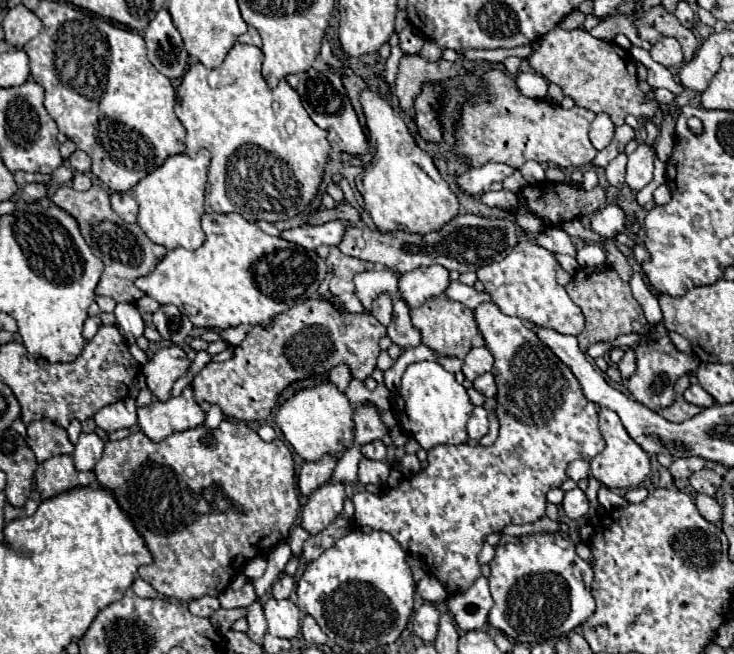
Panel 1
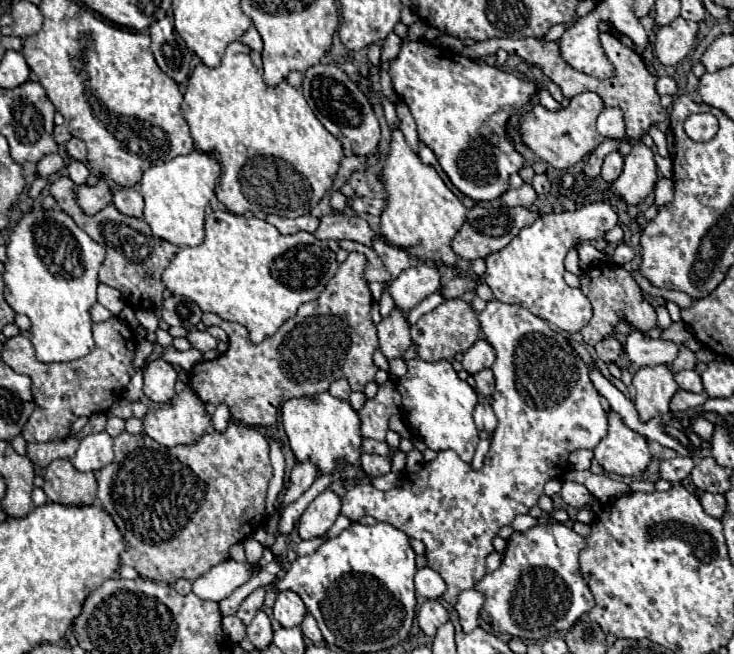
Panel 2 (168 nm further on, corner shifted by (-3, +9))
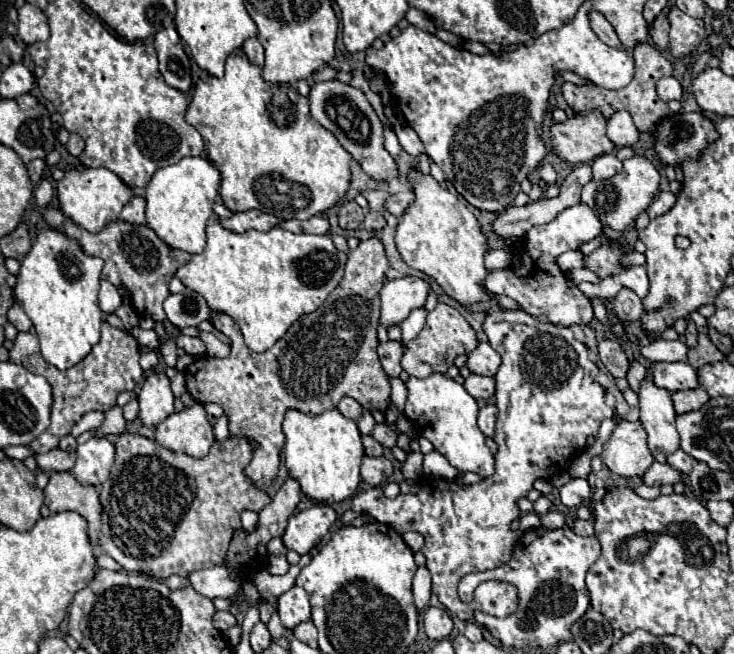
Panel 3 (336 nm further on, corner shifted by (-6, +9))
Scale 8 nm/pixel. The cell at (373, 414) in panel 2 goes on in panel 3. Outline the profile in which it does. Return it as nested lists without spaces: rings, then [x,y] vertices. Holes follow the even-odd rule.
[[[386,423],[376,425],[376,427],[374,427],[374,431],[372,431],[372,437],[374,437],[382,447],[392,449],[392,447],[396,445],[396,433],[394,433]]]

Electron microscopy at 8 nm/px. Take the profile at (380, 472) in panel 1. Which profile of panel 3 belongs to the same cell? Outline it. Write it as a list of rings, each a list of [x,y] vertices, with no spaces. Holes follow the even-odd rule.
[[[382,455],[382,457],[364,457],[362,467],[360,467],[362,479],[372,485],[372,487],[382,487],[390,481],[392,477],[392,463]]]

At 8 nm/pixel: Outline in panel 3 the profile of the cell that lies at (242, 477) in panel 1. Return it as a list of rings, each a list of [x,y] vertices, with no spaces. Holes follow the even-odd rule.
[[[124,431],[122,435],[118,435],[118,441],[116,441],[116,461],[112,465],[112,471],[110,471],[110,477],[108,481],[102,483],[100,487],[100,503],[102,503],[102,539],[100,539],[100,547],[104,553],[108,553],[118,565],[122,565],[122,569],[126,571],[136,571],[136,573],[144,573],[148,577],[154,577],[154,579],[166,579],[170,575],[188,575],[190,571],[198,571],[198,569],[208,569],[208,567],[214,567],[214,565],[220,565],[224,563],[224,557],[226,557],[226,551],[228,551],[228,543],[234,535],[234,531],[240,527],[240,513],[244,509],[256,509],[260,511],[262,507],[266,507],[270,503],[270,497],[266,491],[260,491],[246,475],[244,475],[244,467],[248,465],[248,459],[252,459],[252,445],[248,439],[244,437],[230,437],[226,441],[216,441],[210,449],[210,453],[204,457],[204,459],[192,459],[188,455],[180,455],[180,453],[174,453],[174,451],[168,451],[164,447],[160,447],[156,441],[150,441],[142,435],[132,435],[128,431]]]

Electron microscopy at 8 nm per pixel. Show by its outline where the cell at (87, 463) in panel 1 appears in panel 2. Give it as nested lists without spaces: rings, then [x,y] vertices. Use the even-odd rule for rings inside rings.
[[[107,431],[83,437],[73,457],[73,465],[79,471],[97,471],[111,461],[113,461],[113,437]]]

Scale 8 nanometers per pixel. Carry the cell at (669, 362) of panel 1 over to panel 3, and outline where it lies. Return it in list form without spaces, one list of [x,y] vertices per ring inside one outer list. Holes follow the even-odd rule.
[[[648,375],[640,389],[640,421],[648,433],[648,449],[658,463],[666,463],[666,457],[680,447],[676,431],[676,413],[672,405],[672,393],[656,387]]]

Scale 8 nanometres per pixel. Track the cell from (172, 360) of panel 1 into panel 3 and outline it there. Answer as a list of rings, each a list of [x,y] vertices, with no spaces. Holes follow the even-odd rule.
[[[150,373],[138,393],[138,419],[142,425],[156,429],[168,415],[174,413],[174,393],[170,379],[164,373]]]

